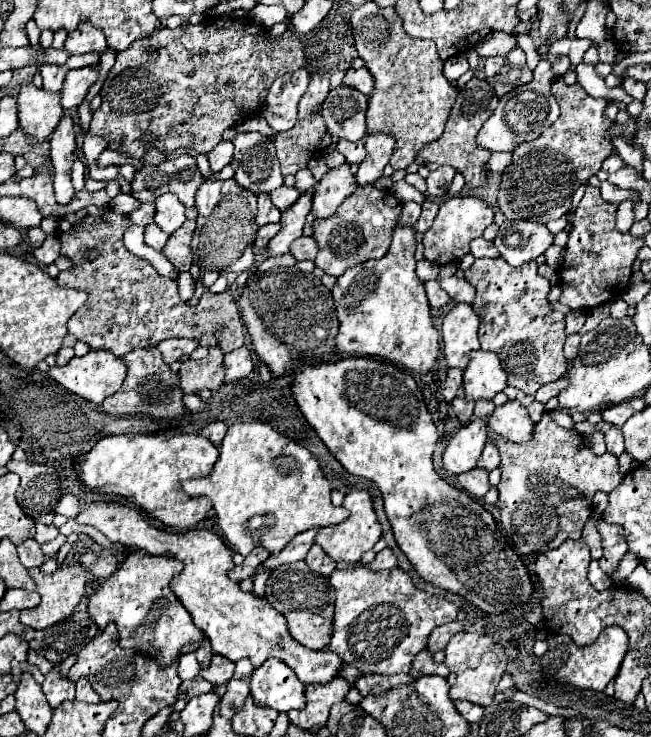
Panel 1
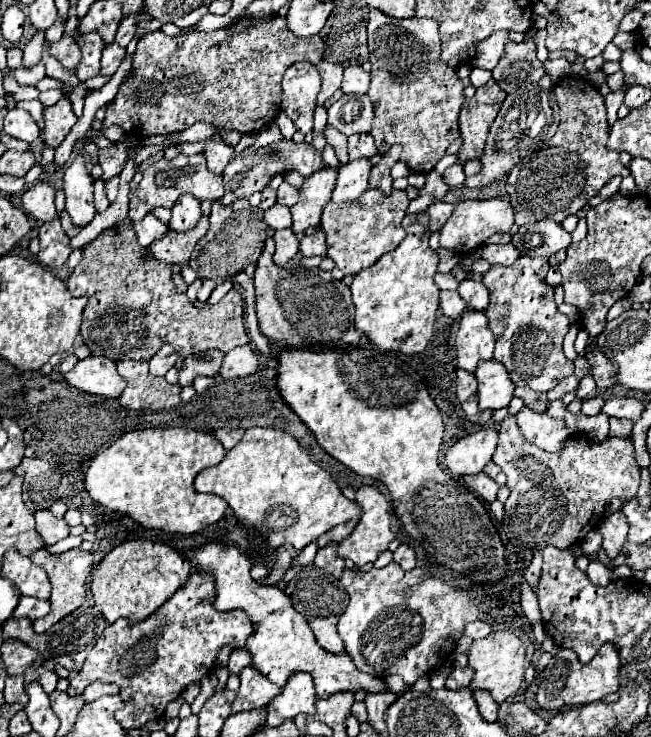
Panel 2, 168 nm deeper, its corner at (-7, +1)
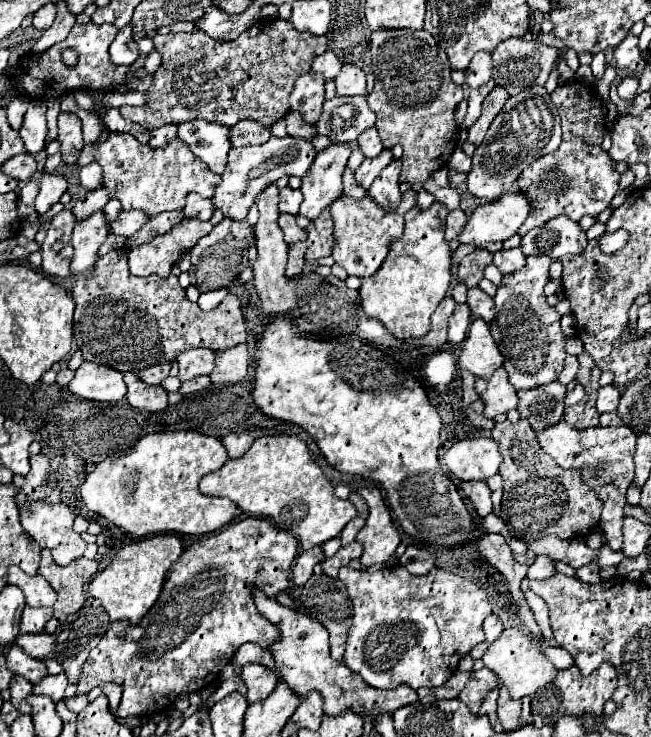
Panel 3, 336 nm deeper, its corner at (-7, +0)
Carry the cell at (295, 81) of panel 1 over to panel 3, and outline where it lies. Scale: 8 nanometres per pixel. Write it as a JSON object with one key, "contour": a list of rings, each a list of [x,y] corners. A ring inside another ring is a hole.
{"contour":[[[307,72],[299,76],[295,82],[295,90],[291,92],[291,110],[301,112],[305,122],[315,124],[321,106],[325,102],[325,76],[319,72]]]}

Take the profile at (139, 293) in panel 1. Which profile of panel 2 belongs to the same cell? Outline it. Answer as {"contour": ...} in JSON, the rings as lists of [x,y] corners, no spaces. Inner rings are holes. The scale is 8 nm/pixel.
{"contour":[[[111,227],[99,233],[97,239],[83,245],[83,259],[71,271],[67,289],[71,295],[89,295],[89,303],[83,311],[81,337],[89,347],[91,355],[103,355],[111,361],[121,359],[139,359],[149,361],[163,343],[169,343],[177,349],[181,357],[199,353],[205,349],[219,349],[223,353],[247,345],[249,337],[243,327],[243,297],[237,289],[231,289],[219,303],[209,305],[207,309],[197,309],[189,303],[185,293],[179,293],[173,283],[173,267],[149,255],[147,247],[141,247],[135,239],[131,227]]]}

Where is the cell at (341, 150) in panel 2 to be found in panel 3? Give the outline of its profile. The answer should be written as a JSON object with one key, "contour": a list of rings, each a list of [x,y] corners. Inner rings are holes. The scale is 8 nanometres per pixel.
{"contour":[[[349,168],[345,170],[345,176],[343,176],[343,194],[353,200],[361,200],[367,196],[367,192],[357,184],[357,180]]]}

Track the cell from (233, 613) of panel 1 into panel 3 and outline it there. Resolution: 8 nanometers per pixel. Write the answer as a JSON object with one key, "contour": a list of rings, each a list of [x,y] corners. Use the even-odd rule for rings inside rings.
{"contour":[[[259,590],[255,592],[255,606],[269,622],[277,624],[281,630],[281,640],[273,646],[273,656],[277,662],[275,672],[299,696],[307,696],[307,692],[317,690],[325,698],[323,710],[329,716],[339,716],[351,710],[359,716],[369,716],[371,720],[375,720],[381,714],[393,714],[397,708],[417,702],[417,692],[411,686],[399,686],[393,690],[377,690],[363,684],[363,680],[359,680],[359,676],[351,672],[351,668],[347,668],[343,662],[337,662],[329,656],[329,634],[325,626],[311,620],[303,612],[295,612],[279,604],[277,600],[267,598]]]}

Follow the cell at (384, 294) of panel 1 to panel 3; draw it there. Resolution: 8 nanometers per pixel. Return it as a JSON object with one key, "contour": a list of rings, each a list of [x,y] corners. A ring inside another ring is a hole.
{"contour":[[[433,202],[427,210],[411,208],[405,214],[405,232],[399,240],[393,240],[389,256],[375,272],[375,276],[365,278],[359,290],[361,306],[369,318],[379,318],[385,328],[399,340],[425,336],[431,328],[431,314],[445,298],[451,274],[451,248],[443,236],[443,220],[449,208],[441,202]]]}

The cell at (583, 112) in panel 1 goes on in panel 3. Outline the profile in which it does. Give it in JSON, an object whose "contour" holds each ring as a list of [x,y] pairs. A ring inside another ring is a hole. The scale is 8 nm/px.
{"contour":[[[579,80],[555,88],[555,92],[551,92],[551,100],[561,118],[563,142],[553,154],[535,160],[517,180],[519,190],[527,194],[531,202],[531,216],[519,228],[519,236],[525,236],[535,226],[545,224],[559,214],[567,214],[575,222],[585,214],[597,216],[611,204],[619,190],[619,172],[611,166],[613,160],[601,148],[605,134],[603,100]]]}

